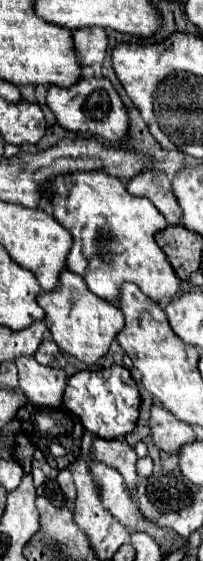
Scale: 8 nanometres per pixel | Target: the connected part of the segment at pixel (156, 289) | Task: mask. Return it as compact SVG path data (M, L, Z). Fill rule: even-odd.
M98 170L98 172L74 172L74 174L58 176L52 182L50 204L52 204L52 216L64 228L68 228L74 238L74 246L68 254L68 270L80 274L96 296L108 302L118 302L120 286L124 282L134 282L156 304L160 304L162 300L168 302L180 296L180 290L178 290L180 278L176 276L170 262L166 260L166 254L158 248L154 240L154 236L160 230L164 230L168 222L164 220L164 216L158 212L158 208L150 200L132 196L118 178Z

